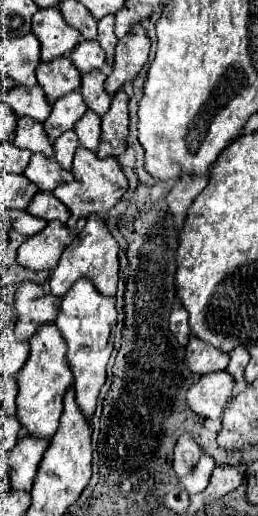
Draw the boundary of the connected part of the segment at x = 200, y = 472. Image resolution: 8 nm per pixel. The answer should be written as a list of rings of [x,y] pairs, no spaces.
[[[201,455],[199,463],[195,465],[195,469],[187,477],[183,477],[179,483],[183,485],[183,489],[189,495],[191,493],[201,493],[209,485],[209,477],[211,477],[213,467],[215,467],[215,461],[209,455]]]

